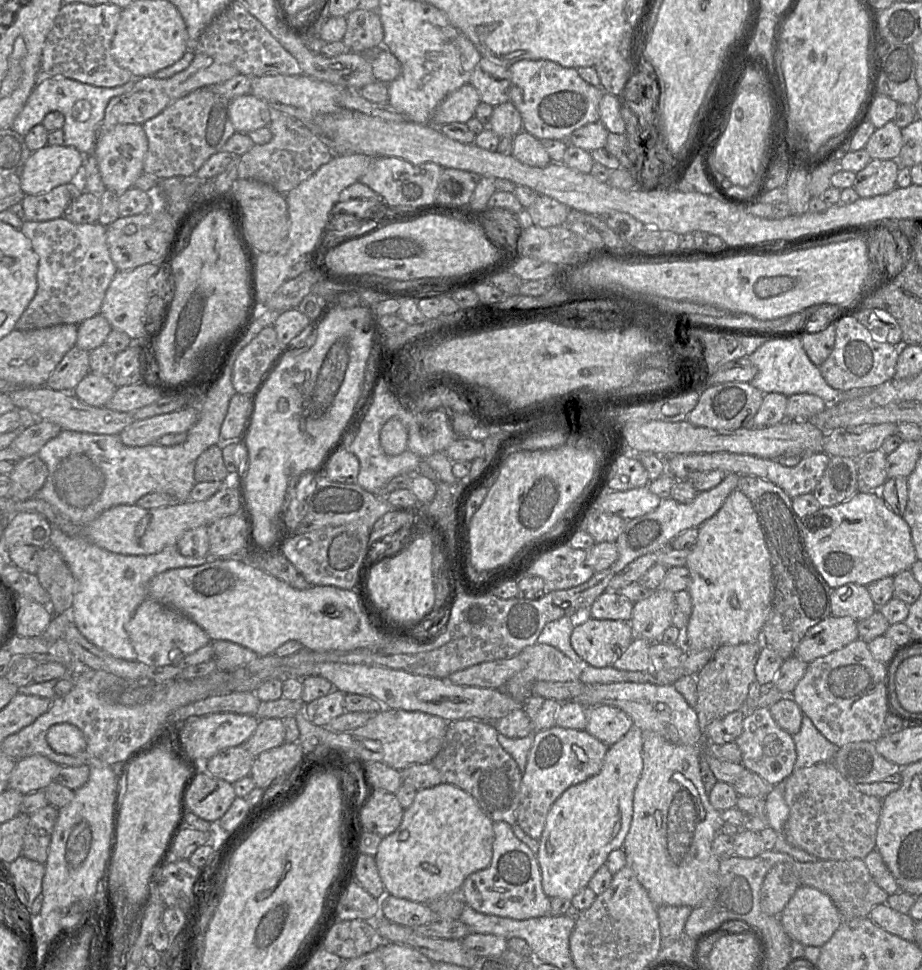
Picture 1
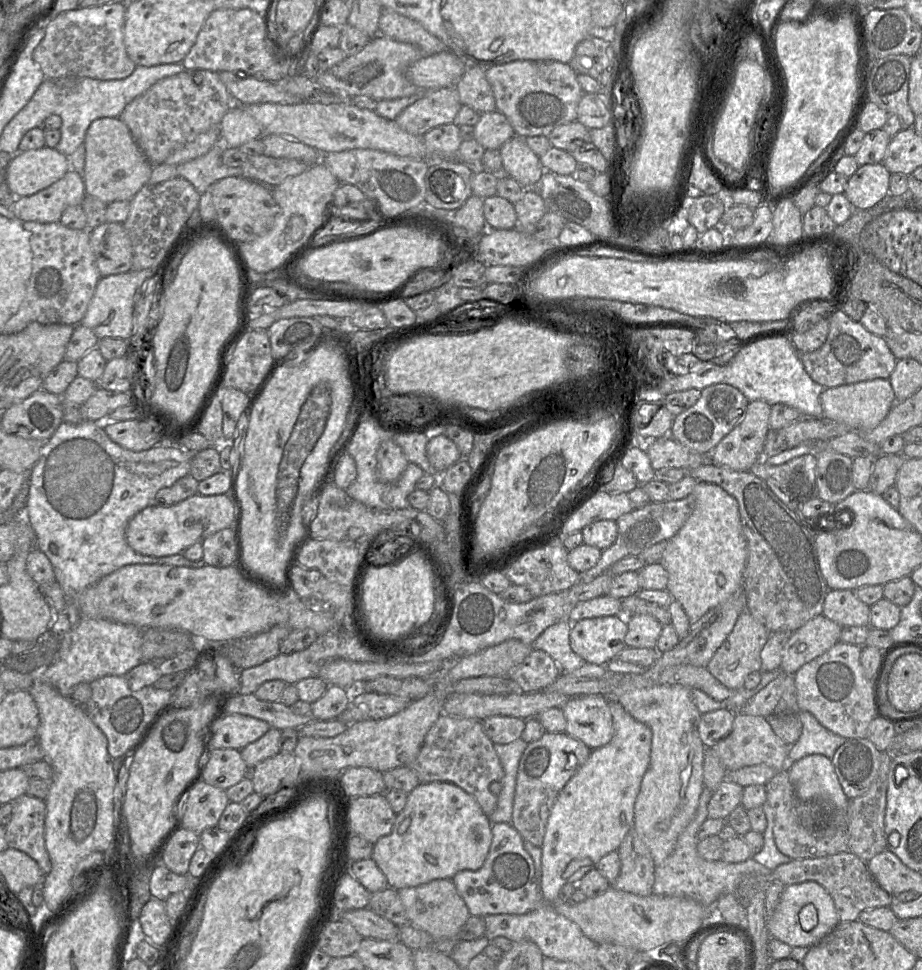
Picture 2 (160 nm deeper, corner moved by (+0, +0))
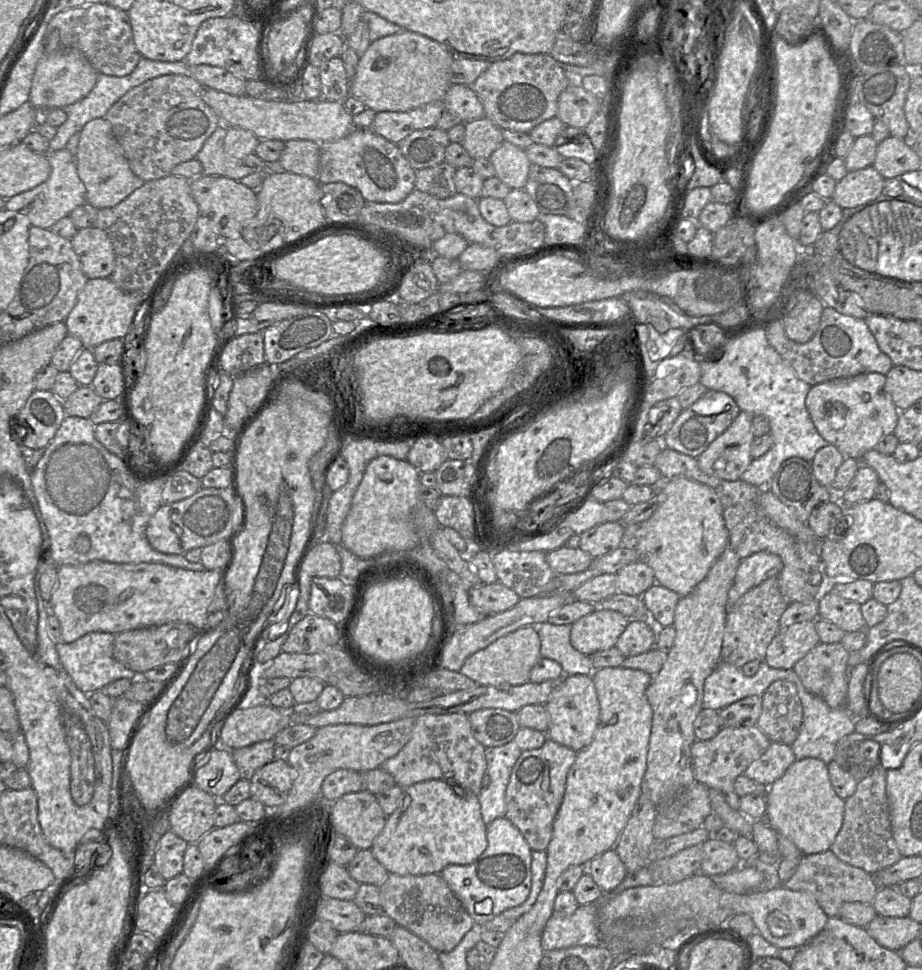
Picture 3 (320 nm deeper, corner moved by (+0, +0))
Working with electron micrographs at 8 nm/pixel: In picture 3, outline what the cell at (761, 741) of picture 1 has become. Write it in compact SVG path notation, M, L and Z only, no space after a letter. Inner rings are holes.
M756 726L722 728L710 740L695 740L691 746L692 769L696 782L721 793L727 804L739 811L740 797L735 793L734 781L747 767L760 758L770 746L771 741Z

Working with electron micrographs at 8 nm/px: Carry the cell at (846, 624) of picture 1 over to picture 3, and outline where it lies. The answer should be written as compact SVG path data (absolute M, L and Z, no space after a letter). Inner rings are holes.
M805 621L780 629L766 650L764 661L775 669L793 669L811 649L820 643L815 621Z

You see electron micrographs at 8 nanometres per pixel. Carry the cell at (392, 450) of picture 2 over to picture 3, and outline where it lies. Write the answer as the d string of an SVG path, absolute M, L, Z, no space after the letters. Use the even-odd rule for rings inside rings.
M380 455L366 466L362 480L352 498L350 510L341 527L341 542L359 558L369 558L383 552L411 550L420 543L429 543L432 532L439 526L434 512L422 500L420 474L407 460Z

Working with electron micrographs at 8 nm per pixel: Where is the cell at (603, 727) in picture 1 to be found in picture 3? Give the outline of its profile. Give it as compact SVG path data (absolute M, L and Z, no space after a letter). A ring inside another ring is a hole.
M564 675L545 707L549 714L549 728L546 732L549 739L576 752L590 745L600 720L600 704L591 675Z

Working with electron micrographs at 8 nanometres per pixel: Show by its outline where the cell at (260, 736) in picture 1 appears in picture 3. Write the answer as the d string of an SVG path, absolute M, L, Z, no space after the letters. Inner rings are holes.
M270 739L232 750L231 754L240 772L240 777L251 780L260 767L274 760L275 746L274 739Z

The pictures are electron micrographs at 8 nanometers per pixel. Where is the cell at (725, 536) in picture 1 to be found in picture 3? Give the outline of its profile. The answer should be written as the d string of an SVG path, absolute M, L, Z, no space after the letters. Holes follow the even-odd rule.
M685 477L662 480L657 487L658 508L637 529L635 549L655 574L656 583L680 597L690 594L728 547L723 507L708 485Z

